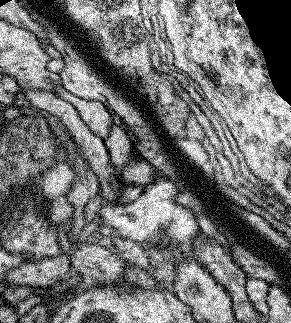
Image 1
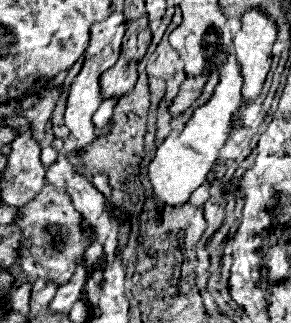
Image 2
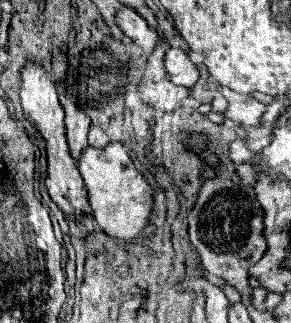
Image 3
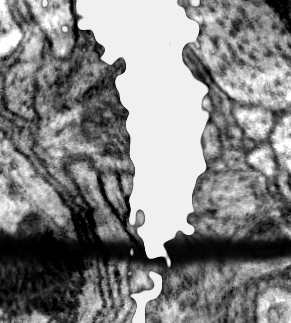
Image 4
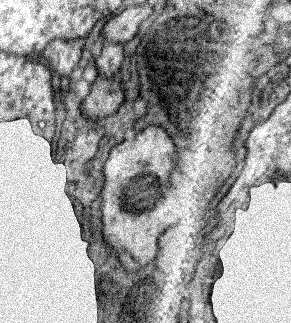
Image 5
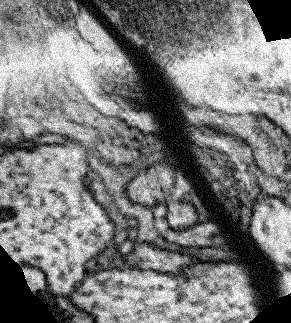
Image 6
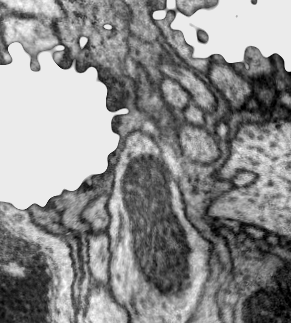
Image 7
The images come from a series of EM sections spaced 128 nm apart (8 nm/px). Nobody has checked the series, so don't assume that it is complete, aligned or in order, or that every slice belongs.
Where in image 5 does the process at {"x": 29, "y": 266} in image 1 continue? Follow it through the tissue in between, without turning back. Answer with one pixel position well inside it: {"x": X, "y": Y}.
{"x": 62, "y": 58}

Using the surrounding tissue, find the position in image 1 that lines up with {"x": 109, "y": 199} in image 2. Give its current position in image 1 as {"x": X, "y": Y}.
{"x": 125, "y": 142}

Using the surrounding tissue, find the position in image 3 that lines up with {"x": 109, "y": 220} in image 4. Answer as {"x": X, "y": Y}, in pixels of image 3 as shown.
{"x": 70, "y": 183}

